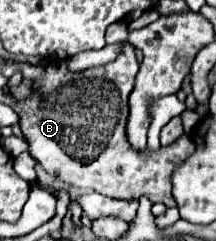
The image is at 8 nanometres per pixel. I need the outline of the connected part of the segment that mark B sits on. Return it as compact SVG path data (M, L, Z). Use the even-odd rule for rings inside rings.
M122 50L120 56L104 66L88 68L82 72L68 72L66 62L54 62L46 66L44 78L34 84L36 90L30 100L18 102L16 112L20 114L20 124L24 138L30 142L30 152L36 156L36 160L42 164L42 168L66 184L72 184L76 188L90 188L96 190L108 198L140 198L146 194L152 202L164 202L168 208L176 206L176 200L172 200L172 172L184 164L184 160L196 150L196 146L190 135L184 134L176 142L169 146L161 147L158 152L136 152L130 148L124 126L128 118L128 94L134 88L134 78L138 74L138 62L134 50ZM64 146L82 146L82 150L96 150L92 158L86 156L70 156Z

